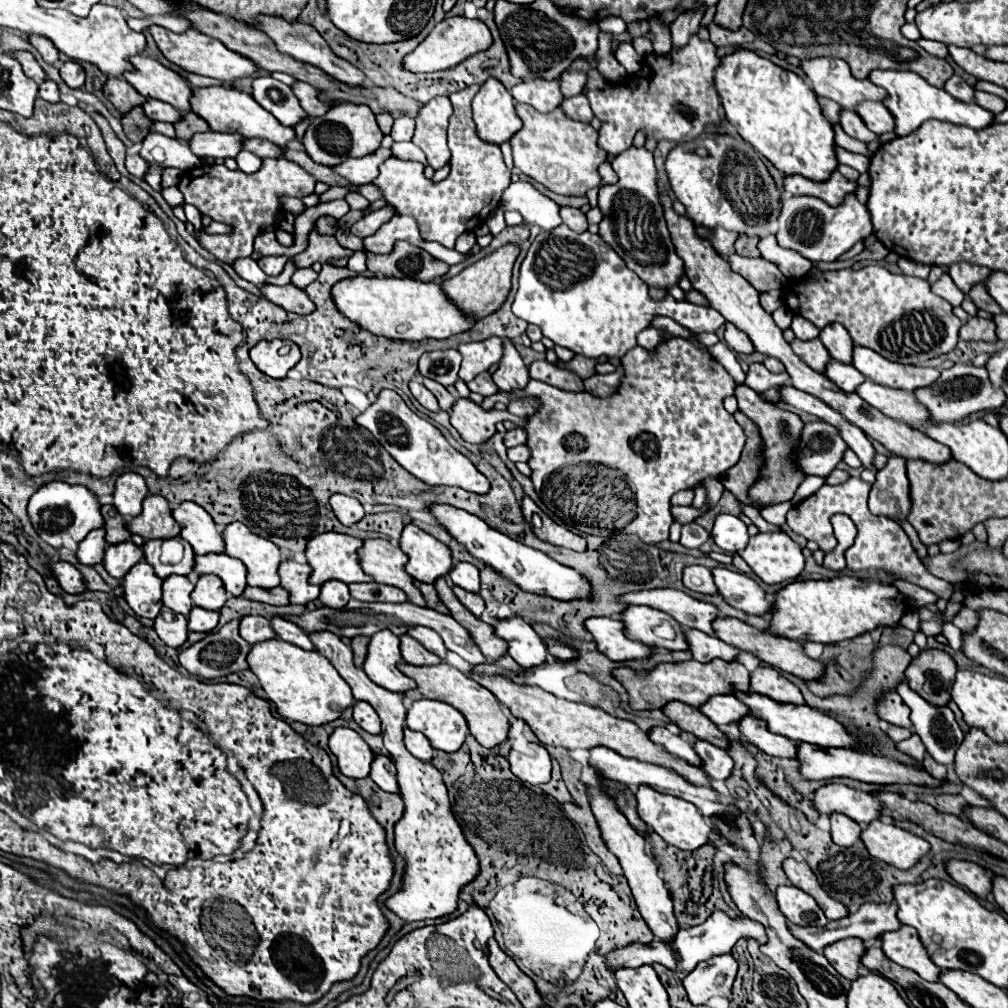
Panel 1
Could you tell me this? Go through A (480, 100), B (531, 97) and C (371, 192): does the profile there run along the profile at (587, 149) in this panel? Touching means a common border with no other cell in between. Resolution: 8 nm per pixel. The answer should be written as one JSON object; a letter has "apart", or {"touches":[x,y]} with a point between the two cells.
{"A":{"touches":[520,122]},"B":{"touches":[535,108]},"C":"apart"}

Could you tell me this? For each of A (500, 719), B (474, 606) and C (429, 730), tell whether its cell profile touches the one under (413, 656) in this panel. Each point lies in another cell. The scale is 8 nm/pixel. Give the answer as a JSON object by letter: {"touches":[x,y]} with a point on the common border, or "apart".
{"A":{"touches":[421,665]},"B":"apart","C":"apart"}

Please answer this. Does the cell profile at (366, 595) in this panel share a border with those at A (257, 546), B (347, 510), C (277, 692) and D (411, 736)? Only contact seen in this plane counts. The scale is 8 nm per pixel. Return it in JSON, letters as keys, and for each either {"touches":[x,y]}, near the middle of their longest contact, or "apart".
{"A":"apart","B":"apart","C":"apart","D":"apart"}

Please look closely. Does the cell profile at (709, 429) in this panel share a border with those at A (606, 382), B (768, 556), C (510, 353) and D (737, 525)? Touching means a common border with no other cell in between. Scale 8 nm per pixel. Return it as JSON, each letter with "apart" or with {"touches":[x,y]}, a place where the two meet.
{"A":{"touches":[613,392]},"B":"apart","C":{"touches":[515,388]},"D":"apart"}

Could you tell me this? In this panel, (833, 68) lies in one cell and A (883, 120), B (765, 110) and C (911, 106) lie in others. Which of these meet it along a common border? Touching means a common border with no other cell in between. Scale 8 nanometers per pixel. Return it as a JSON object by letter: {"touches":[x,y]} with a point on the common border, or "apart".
{"A":{"touches":[871,101]},"B":{"touches":[812,90]},"C":{"touches":[880,88]}}

